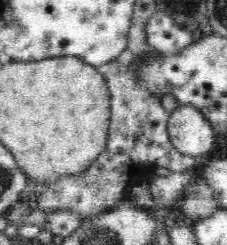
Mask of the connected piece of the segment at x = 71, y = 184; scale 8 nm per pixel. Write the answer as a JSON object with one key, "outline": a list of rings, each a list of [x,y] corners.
{"outline":[[[111,62],[98,64],[98,71],[106,79],[108,89],[110,90],[111,116],[110,126],[108,128],[108,137],[106,147],[101,154],[95,159],[95,162],[85,170],[77,174],[61,177],[57,182],[49,185],[49,188],[43,190],[38,197],[37,206],[43,210],[69,209],[70,212],[78,213],[82,218],[98,215],[108,209],[113,209],[123,204],[129,204],[125,200],[129,199],[131,187],[134,186],[133,178],[135,172],[148,172],[153,175],[157,168],[168,168],[172,172],[183,172],[193,169],[195,157],[179,152],[173,145],[168,133],[169,114],[162,106],[161,100],[153,97],[147,89],[142,86],[141,72],[138,65],[125,65],[123,62]]]}

